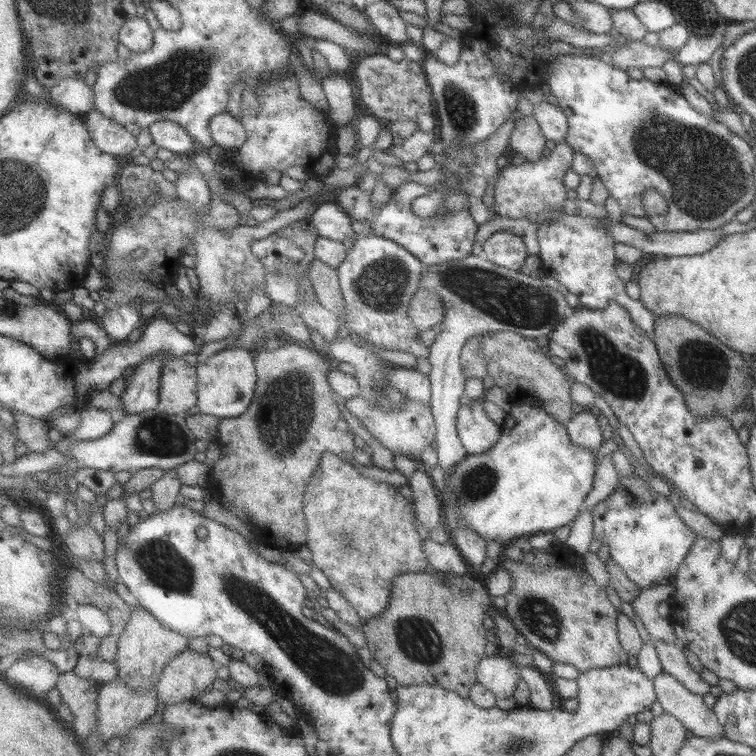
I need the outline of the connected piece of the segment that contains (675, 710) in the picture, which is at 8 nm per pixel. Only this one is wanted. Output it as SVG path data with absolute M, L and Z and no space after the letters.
M662 671L653 680L657 701L665 714L680 720L680 723L699 738L720 739L724 737L724 728L717 716L710 710L700 695L688 690L671 674Z

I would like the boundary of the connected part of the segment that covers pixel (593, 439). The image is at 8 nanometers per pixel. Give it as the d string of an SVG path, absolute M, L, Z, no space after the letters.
M579 410L576 416L565 424L571 441L576 446L596 452L603 444L603 431L596 417L597 415L592 412Z

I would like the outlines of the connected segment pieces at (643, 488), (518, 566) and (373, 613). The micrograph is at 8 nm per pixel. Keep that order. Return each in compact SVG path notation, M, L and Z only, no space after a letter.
M634 473L629 477L619 475L616 490L601 503L598 503L592 511L595 542L608 546L611 560L618 563L620 568L624 569L626 576L641 589L652 588L674 579L680 563L695 541L697 533L684 523L675 509L669 497L656 492L646 480Z
M560 544L553 550L534 549L520 562L514 562L506 557L498 565L514 574L515 587L506 596L508 607L505 611L521 630L521 634L527 638L530 646L544 652L552 661L572 664L580 672L627 662L629 654L622 648L619 641L618 609L608 599L605 589L598 586L586 572L581 555Z
M335 452L324 453L321 459L305 496L310 529L308 545L313 550L315 566L326 574L336 590L346 595L361 618L381 617L390 606L395 578L406 573L427 572L431 563L424 550L425 541L415 524L415 518L419 520L417 505L401 496L396 486L366 477Z

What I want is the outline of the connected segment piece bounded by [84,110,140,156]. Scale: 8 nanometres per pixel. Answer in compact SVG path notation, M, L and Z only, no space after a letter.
M97 110L87 113L84 122L90 130L95 143L106 153L132 156L140 146L138 138L129 127L108 118Z

